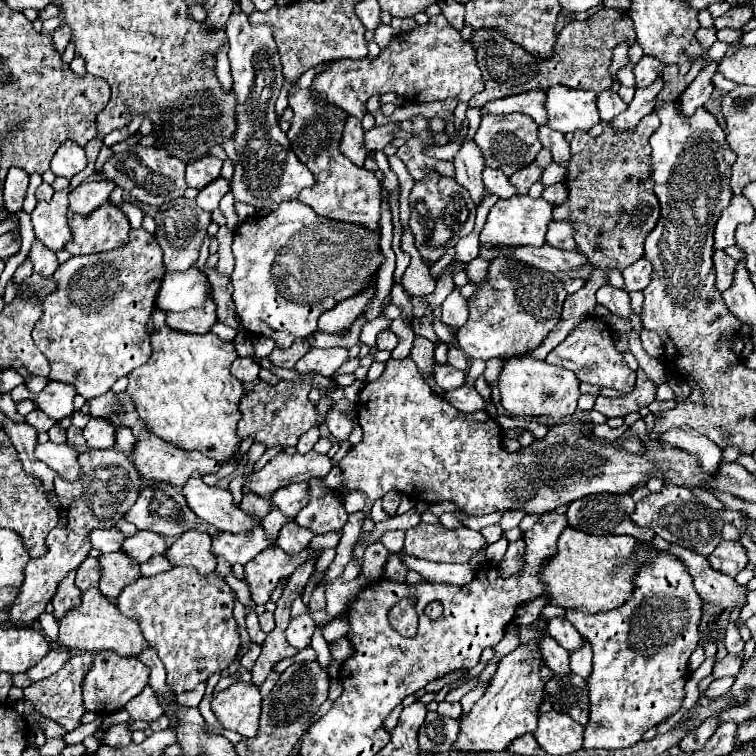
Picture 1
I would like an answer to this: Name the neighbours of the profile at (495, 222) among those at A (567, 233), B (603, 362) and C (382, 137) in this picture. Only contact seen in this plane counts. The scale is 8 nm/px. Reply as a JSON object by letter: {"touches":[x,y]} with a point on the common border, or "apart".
{"A":{"touches":[546,231]},"B":"apart","C":"apart"}

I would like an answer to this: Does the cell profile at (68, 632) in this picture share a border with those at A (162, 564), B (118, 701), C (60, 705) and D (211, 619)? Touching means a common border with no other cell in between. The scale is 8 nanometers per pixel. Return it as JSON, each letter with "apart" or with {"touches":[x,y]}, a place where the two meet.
{"A":"apart","B":{"touches":[116,653]},"C":{"touches":[83,651]},"D":{"touches":[136,622]}}

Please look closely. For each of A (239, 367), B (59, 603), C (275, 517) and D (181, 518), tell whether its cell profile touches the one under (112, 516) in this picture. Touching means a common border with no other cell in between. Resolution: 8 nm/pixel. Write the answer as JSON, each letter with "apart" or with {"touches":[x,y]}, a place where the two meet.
{"A":"apart","B":{"touches":[59,584]},"C":"apart","D":{"touches":[135,500]}}

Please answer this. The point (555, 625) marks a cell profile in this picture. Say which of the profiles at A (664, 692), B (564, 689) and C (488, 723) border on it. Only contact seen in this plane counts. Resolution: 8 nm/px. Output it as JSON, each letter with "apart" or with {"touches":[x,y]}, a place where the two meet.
{"A":{"touches":[575,628]},"B":"apart","C":{"touches":[546,626]}}

